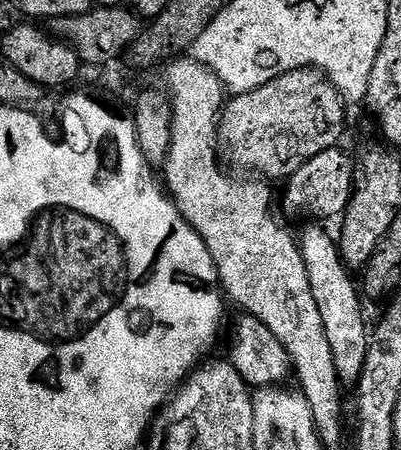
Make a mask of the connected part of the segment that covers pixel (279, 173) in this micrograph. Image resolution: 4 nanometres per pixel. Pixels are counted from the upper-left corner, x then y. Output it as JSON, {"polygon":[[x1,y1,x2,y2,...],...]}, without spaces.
{"polygon":[[308,68,288,71,274,81,264,83,259,89,231,96,225,102,218,136,221,148,242,169,251,169,251,174,263,178,282,177,288,179,308,159,320,155,320,151,328,151,339,144,342,128,346,125,347,102,341,92,331,83,330,78,320,69]]}

